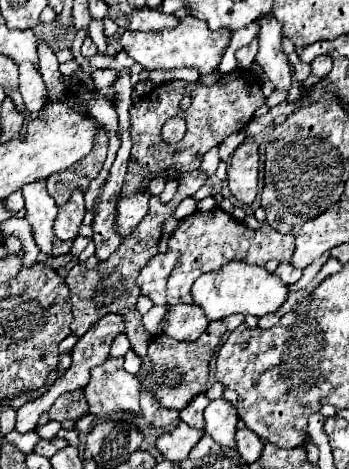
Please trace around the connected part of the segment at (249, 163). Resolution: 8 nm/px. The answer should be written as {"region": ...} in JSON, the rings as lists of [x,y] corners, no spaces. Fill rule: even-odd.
{"region":[[[244,141],[234,151],[228,167],[228,187],[240,203],[250,205],[254,201],[258,193],[258,145],[254,141]]]}

